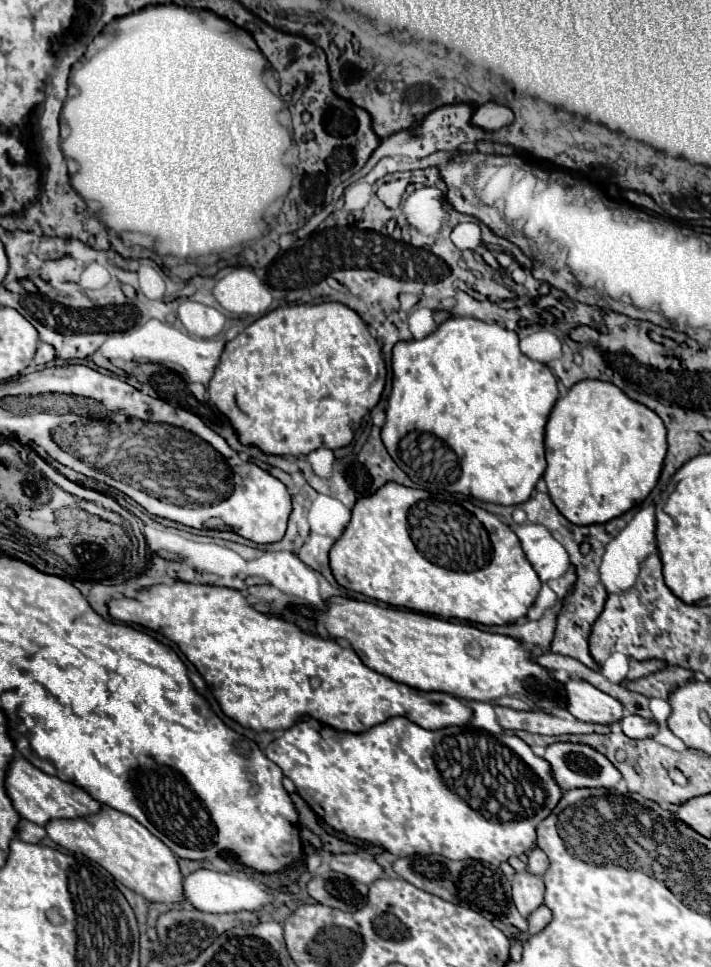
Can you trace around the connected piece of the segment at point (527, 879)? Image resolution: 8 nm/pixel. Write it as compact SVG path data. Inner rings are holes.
M529 871L515 873L511 887L513 887L513 903L523 917L533 913L539 905L543 905L545 883L539 875L533 875Z

